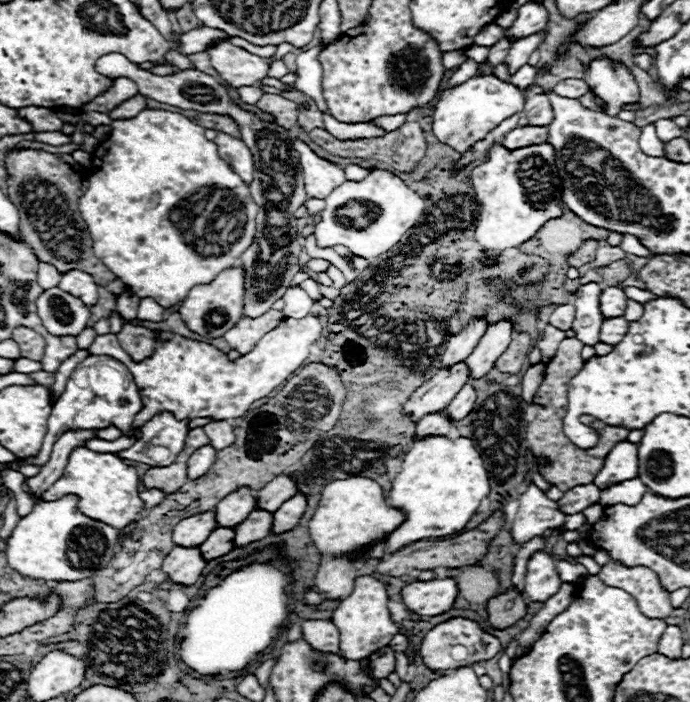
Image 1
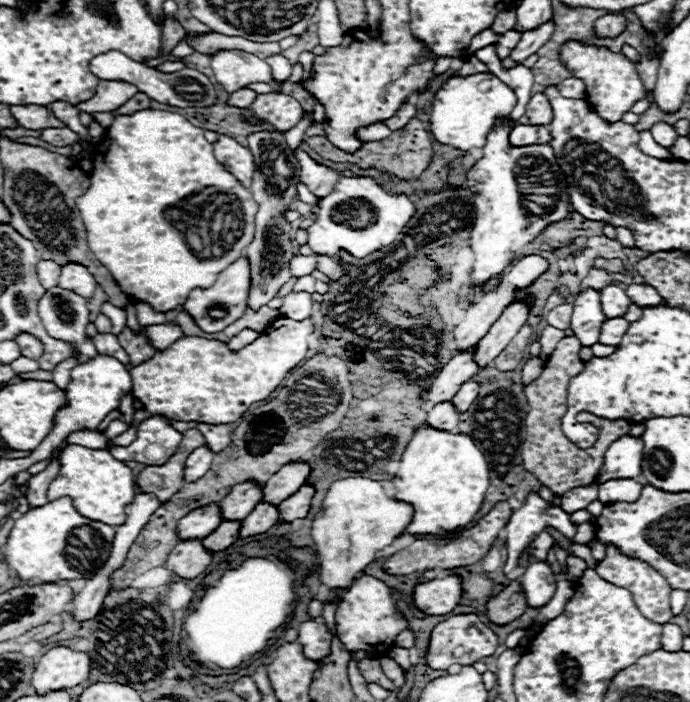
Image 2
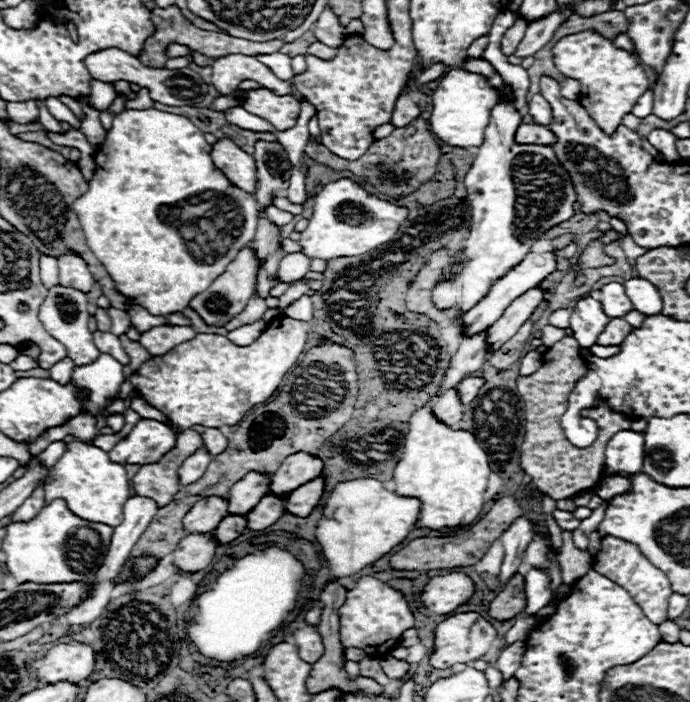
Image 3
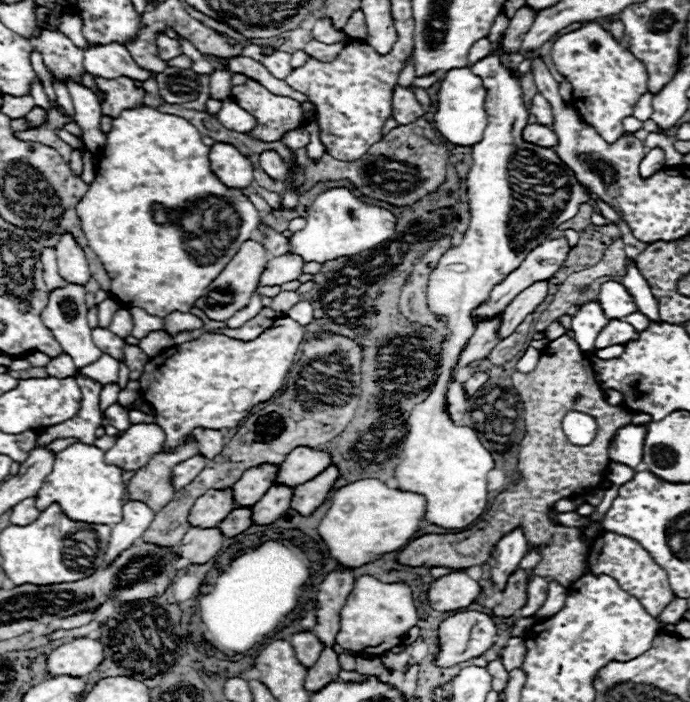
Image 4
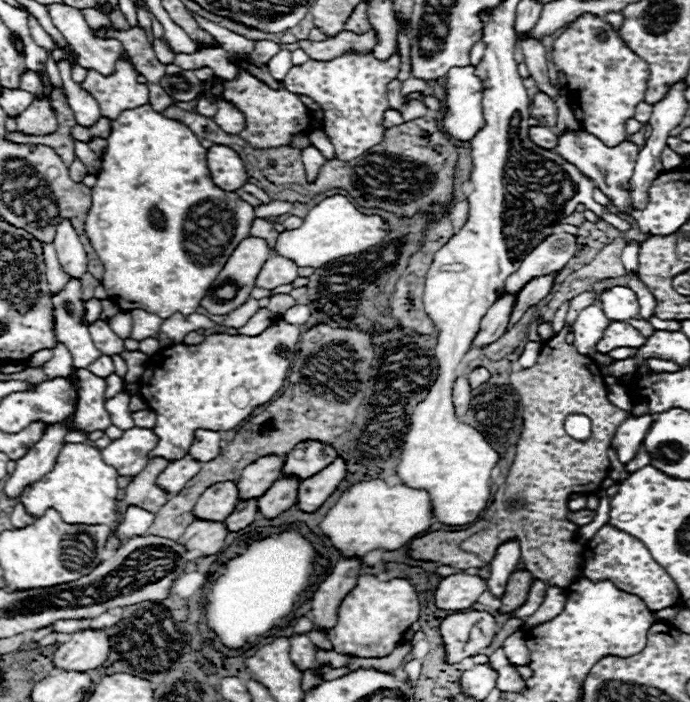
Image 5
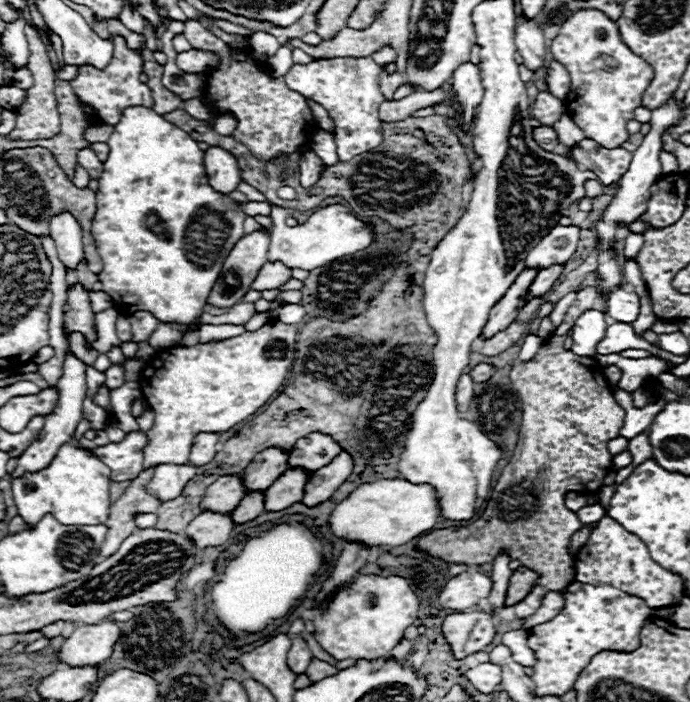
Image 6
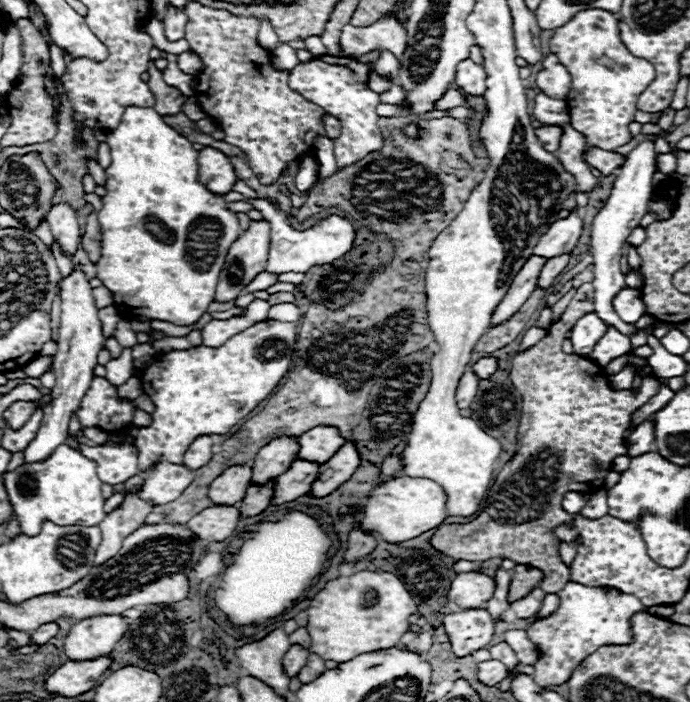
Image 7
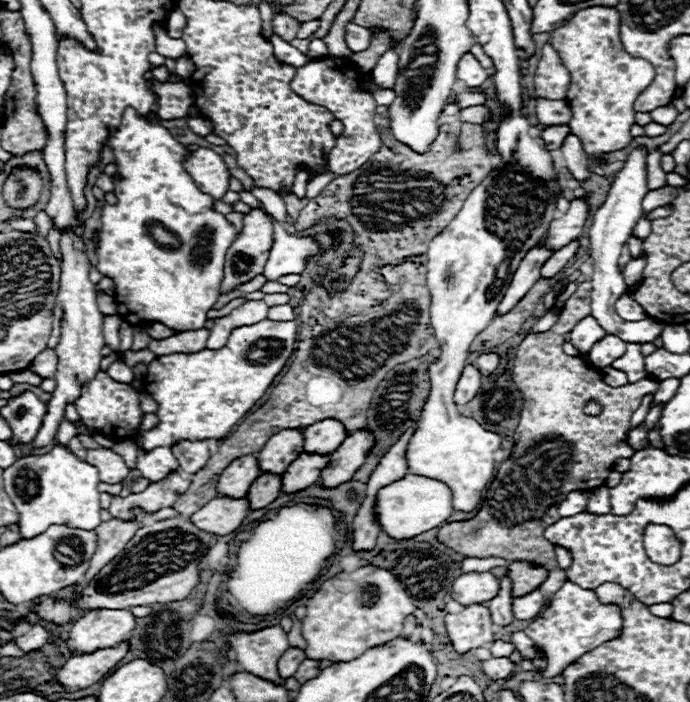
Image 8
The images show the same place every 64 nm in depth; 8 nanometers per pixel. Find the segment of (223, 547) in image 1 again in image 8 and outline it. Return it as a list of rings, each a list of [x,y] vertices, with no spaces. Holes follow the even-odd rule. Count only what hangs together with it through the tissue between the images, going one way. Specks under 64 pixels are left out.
[[[260,474],[246,494],[250,500],[250,510],[260,510],[266,508],[270,502],[274,502],[280,494],[280,484],[282,484],[280,476]]]

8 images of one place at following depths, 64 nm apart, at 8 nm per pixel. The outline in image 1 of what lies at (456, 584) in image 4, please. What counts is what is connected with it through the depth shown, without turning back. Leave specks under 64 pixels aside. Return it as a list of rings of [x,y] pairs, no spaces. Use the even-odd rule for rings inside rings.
[[[452,578],[412,582],[400,592],[402,602],[418,616],[438,616],[454,606],[458,596],[456,582]]]

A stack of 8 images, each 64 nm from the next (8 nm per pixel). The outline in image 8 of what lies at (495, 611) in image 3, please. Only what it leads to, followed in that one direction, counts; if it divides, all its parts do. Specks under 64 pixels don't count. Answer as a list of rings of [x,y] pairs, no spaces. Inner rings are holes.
[[[512,562],[508,566],[508,574],[512,580],[512,596],[524,596],[536,590],[548,576],[548,572],[536,564],[530,562]]]

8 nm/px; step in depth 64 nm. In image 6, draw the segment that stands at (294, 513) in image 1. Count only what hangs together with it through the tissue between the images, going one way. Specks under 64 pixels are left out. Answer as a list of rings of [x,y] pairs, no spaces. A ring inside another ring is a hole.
[[[340,452],[328,466],[316,470],[310,474],[306,486],[304,486],[304,500],[308,508],[318,506],[330,498],[330,494],[352,474],[352,458],[348,452]]]

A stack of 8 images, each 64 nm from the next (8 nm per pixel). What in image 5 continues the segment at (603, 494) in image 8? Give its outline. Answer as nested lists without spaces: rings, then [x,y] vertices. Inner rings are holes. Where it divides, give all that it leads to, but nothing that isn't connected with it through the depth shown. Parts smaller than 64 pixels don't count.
[[[578,510],[578,512],[568,514],[568,520],[576,522],[576,526],[584,526],[584,524],[592,522],[592,518],[594,518],[594,512],[588,512],[588,510]]]

